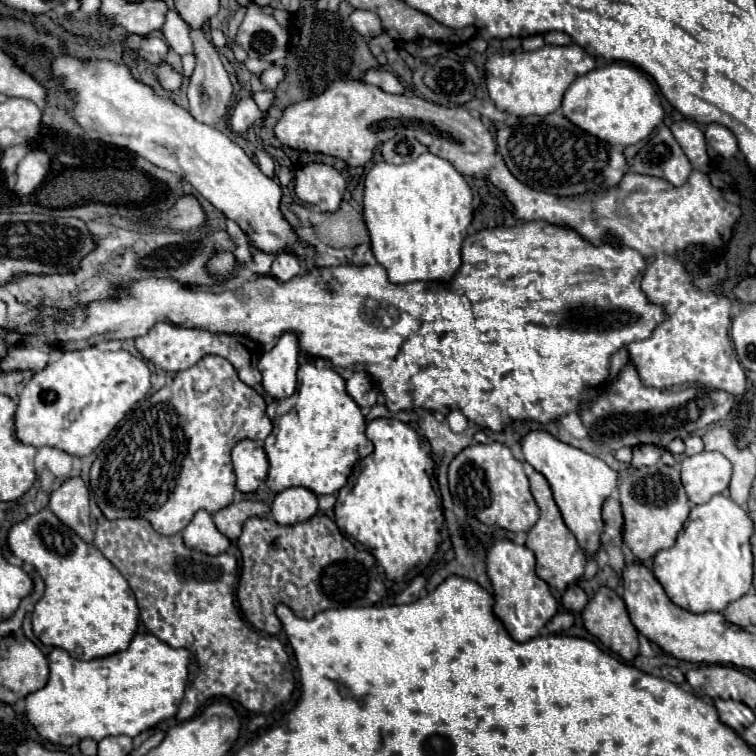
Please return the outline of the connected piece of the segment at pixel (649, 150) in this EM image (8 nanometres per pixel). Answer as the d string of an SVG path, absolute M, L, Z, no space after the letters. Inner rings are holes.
M662 126L646 142L646 146L638 152L632 168L638 174L664 178L674 186L682 186L692 172L692 164L688 162L684 150L676 142L668 126Z

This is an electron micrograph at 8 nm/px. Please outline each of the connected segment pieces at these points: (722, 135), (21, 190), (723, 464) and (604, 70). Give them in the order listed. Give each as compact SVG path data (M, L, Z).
M710 124L706 128L706 142L724 158L732 158L738 152L734 134L722 124Z
M34 150L34 152L26 154L24 160L18 164L18 170L16 170L16 176L18 176L16 194L18 196L32 194L40 186L44 176L48 174L48 168L50 168L50 160L44 152Z
M700 452L700 454L684 458L680 466L682 466L682 484L684 484L684 490L686 490L688 500L692 504L704 504L704 502L708 502L712 496L722 494L728 488L728 484L730 484L732 464L722 454Z
M618 62L600 66L586 76L576 78L564 94L562 112L572 124L580 126L588 134L620 146L632 146L644 140L658 124L664 122L664 108L650 80L640 70Z

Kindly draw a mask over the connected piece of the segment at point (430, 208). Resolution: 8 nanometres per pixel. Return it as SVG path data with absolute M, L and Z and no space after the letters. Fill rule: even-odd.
M422 154L420 158L408 162L408 164L400 164L400 166L394 166L394 164L388 164L388 162L376 162L372 166L372 170L366 174L366 180L364 180L364 222L368 226L368 232L370 232L370 242L372 242L372 252L378 260L378 264L382 264L388 272L388 280L394 282L394 284L406 284L406 282L412 282L412 280L426 280L426 282L450 282L456 274L456 270L460 268L460 248L462 248L462 242L466 238L466 232L468 232L468 226L472 222L472 190L468 186L468 182L464 180L464 176L444 158L436 156L436 154Z

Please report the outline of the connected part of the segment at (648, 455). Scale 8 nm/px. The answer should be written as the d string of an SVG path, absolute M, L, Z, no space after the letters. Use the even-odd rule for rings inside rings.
M644 444L644 446L636 446L634 448L634 458L630 462L632 468L644 468L644 466L654 466L660 460L662 450L658 446L652 444Z

